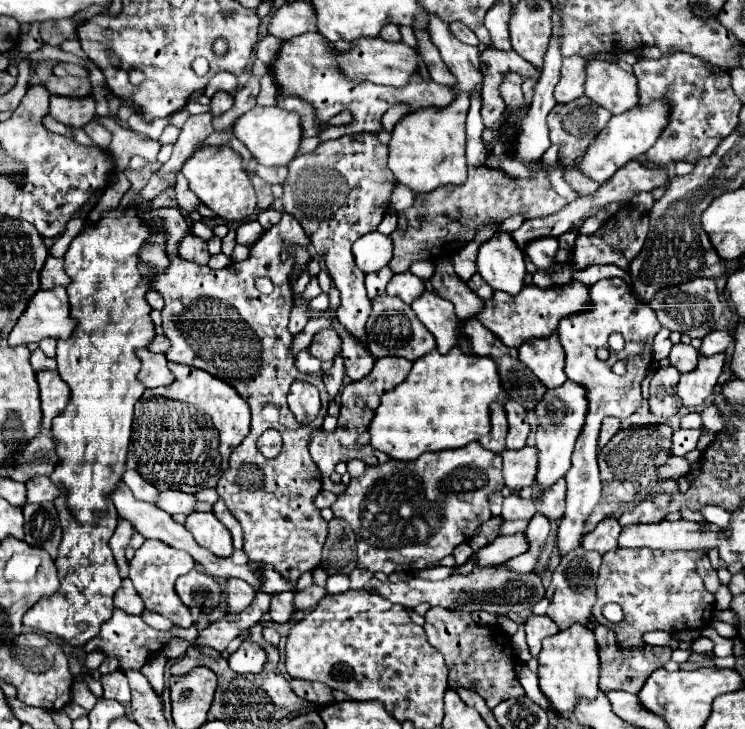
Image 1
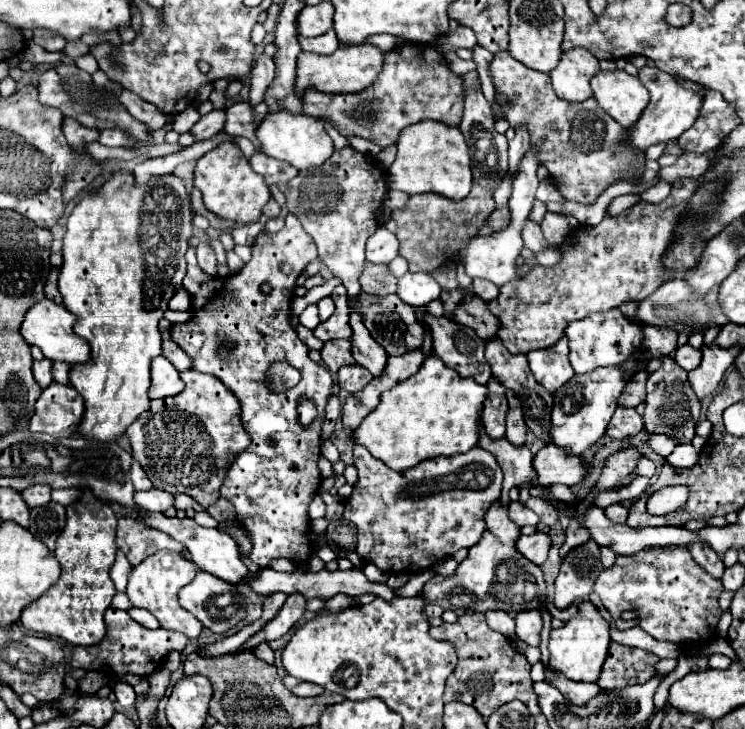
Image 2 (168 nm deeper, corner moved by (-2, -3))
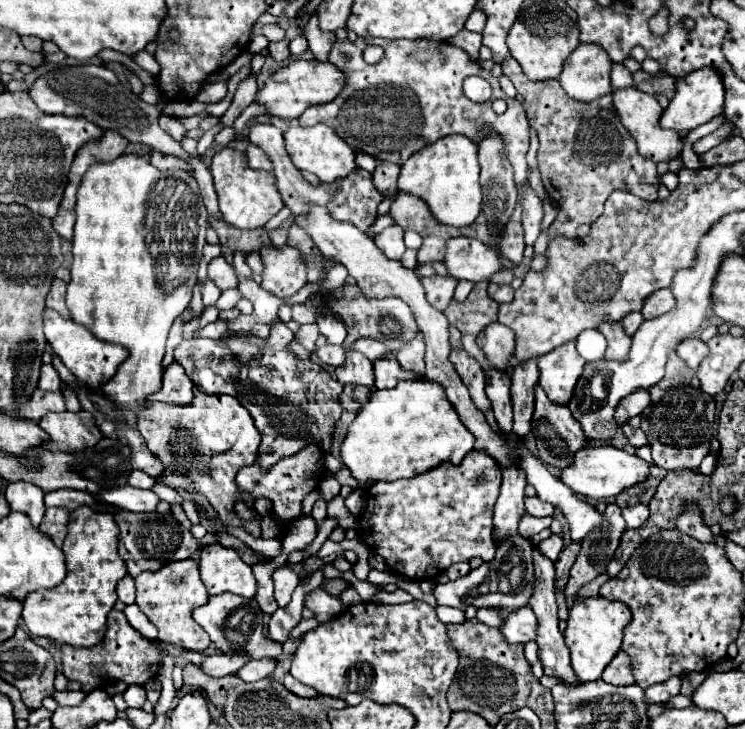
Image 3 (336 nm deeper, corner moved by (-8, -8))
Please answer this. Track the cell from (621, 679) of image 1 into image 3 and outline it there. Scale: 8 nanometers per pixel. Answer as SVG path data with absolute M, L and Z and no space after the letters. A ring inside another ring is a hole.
M621 650L617 652L617 656L613 658L613 662L605 668L603 676L605 682L613 684L613 686L629 686L633 684L633 672L631 672L631 664L629 664L629 656Z

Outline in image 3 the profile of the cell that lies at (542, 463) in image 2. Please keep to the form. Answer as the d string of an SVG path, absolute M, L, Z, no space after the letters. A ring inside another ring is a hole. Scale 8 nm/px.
M599 446L599 448L583 448L575 454L575 464L565 468L561 474L561 482L569 484L573 492L593 498L593 500L603 500L621 494L625 488L641 484L649 478L649 462L641 460L639 456L631 456L629 452L615 448L615 446Z

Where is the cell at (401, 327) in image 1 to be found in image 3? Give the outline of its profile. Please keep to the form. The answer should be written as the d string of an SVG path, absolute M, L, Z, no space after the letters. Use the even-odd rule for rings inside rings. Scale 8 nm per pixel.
M343 284L341 288L331 290L329 294L325 294L325 298L327 298L327 308L333 314L337 314L347 328L347 338L343 342L343 348L347 354L355 350L353 342L359 338L381 340L389 350L397 352L401 346L405 346L409 340L413 340L419 330L417 322L413 318L413 312L399 298L383 298L383 300L367 298L357 286L349 286L349 284Z

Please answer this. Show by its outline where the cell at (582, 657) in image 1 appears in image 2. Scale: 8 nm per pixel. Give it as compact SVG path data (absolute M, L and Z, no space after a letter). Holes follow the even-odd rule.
M583 601L579 603L579 613L575 617L571 617L561 629L551 631L549 671L555 671L557 675L565 675L567 679L573 681L595 683L599 679L609 643L611 643L609 625L601 619L597 607L591 601Z

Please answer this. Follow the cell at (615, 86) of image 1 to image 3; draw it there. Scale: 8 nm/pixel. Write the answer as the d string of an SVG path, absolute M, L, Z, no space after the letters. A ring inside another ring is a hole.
M631 86L631 88L625 88L625 90L613 90L613 104L615 104L615 110L617 110L621 122L625 124L625 128L635 138L637 150L641 152L641 156L645 156L653 162L669 162L669 160L673 160L681 154L683 144L681 144L679 134L673 132L673 130L665 130L659 124L663 108L661 108L661 104L657 102L655 96L645 94L641 90L637 90L635 86Z

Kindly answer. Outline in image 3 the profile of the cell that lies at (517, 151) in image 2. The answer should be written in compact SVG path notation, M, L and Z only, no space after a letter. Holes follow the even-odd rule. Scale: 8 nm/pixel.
M517 204L501 240L499 240L499 246L501 246L501 254L505 258L511 260L513 268L521 264L523 260L523 250L525 250L525 242L523 242L523 228L521 228L521 206Z

